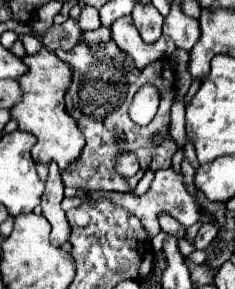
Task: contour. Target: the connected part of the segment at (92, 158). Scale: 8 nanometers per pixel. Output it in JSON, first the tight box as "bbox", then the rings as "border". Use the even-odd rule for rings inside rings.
{"bbox":[55,43,177,193],"border":[[[79,43],[77,47],[73,47],[71,51],[63,51],[63,49],[57,49],[55,55],[69,63],[71,69],[73,69],[73,83],[65,95],[65,105],[67,105],[67,111],[69,115],[73,115],[73,119],[77,121],[81,133],[85,135],[87,139],[87,145],[81,153],[81,157],[77,159],[77,163],[69,169],[69,171],[63,171],[63,183],[67,187],[75,187],[83,193],[91,193],[91,191],[97,191],[97,189],[103,189],[103,191],[133,191],[135,185],[137,185],[137,179],[135,175],[133,177],[123,177],[115,171],[115,163],[121,155],[121,151],[149,151],[149,169],[167,169],[171,167],[171,159],[177,151],[177,145],[167,139],[163,145],[155,145],[151,141],[151,135],[153,133],[167,133],[169,129],[169,107],[173,103],[173,97],[175,97],[175,69],[173,69],[173,75],[171,75],[171,61],[169,59],[161,59],[157,63],[151,63],[149,67],[145,67],[145,71],[139,71],[133,61],[113,43]],[[143,83],[155,83],[155,87],[159,89],[159,95],[161,95],[161,105],[159,105],[159,111],[155,115],[155,119],[147,125],[147,127],[139,127],[131,121],[129,117],[129,107],[131,107],[131,101],[135,97],[135,93],[139,91],[139,87]],[[115,137],[121,137],[123,143],[121,145],[115,145]]]}

